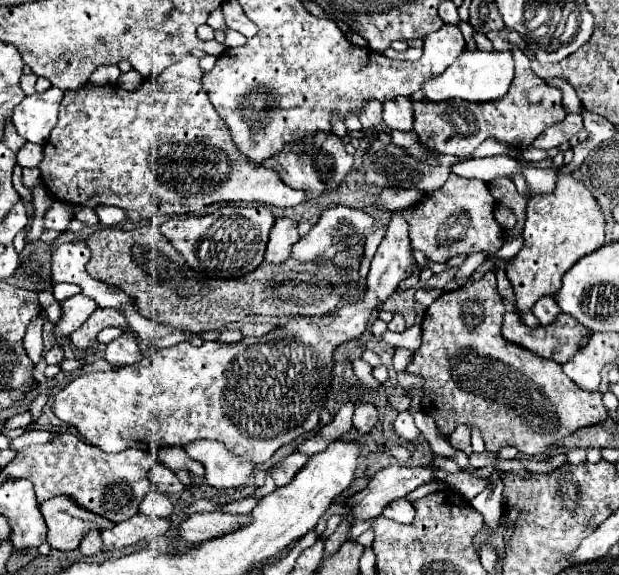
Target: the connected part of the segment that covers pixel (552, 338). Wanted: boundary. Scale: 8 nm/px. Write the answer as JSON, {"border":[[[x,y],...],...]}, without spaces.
{"border":[[[506,313],[504,315],[504,321],[502,321],[502,335],[512,341],[512,343],[518,343],[526,349],[530,349],[532,353],[540,355],[540,357],[546,357],[546,359],[554,359],[556,363],[566,363],[574,357],[574,353],[578,353],[582,349],[582,343],[592,335],[590,331],[586,331],[586,327],[582,327],[582,323],[578,323],[572,315],[566,315],[566,313],[560,313],[558,319],[550,325],[538,325],[538,327],[528,327],[520,317],[518,313]]]}

